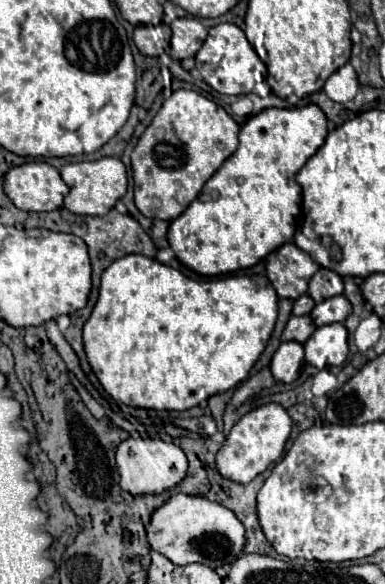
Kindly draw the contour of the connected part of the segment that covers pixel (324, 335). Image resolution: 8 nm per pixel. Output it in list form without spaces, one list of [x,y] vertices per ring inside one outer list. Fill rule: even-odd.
[[[343,323],[317,327],[315,333],[305,341],[305,361],[317,369],[343,365],[347,353],[347,329]]]

